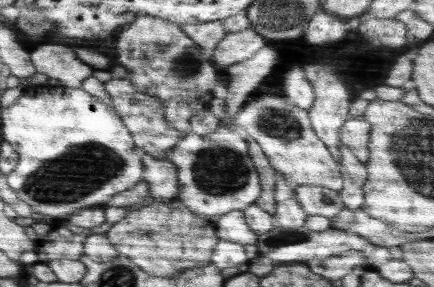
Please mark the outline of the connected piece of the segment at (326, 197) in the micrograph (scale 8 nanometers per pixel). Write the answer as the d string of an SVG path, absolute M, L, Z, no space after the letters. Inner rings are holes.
M315 184L296 187L295 191L297 201L308 216L320 215L331 219L343 209L340 192Z

